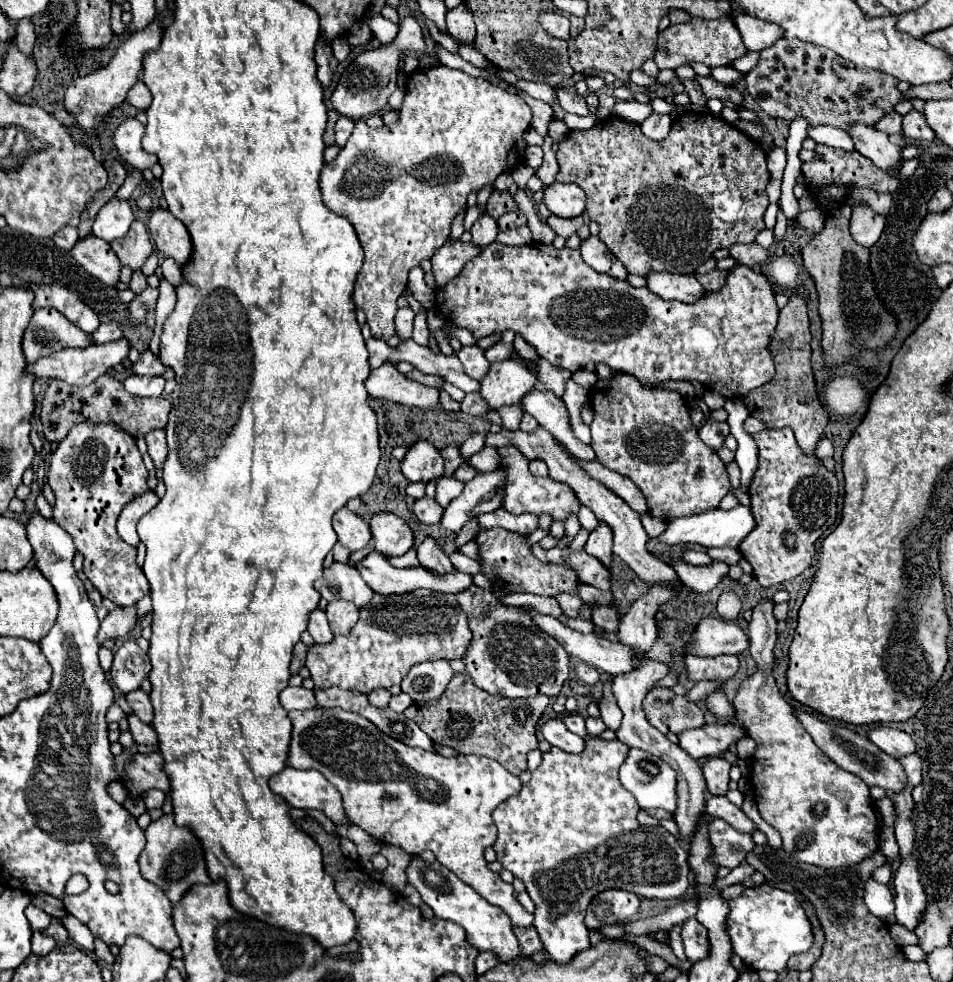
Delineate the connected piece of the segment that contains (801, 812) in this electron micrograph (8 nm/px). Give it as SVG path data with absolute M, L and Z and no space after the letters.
M762 600L752 610L750 654L756 660L758 670L740 684L738 694L734 698L738 722L742 722L748 736L756 742L756 750L750 758L750 766L752 766L750 782L756 790L756 804L758 804L760 816L780 832L782 848L796 860L814 864L820 868L852 866L864 860L864 856L872 854L880 842L880 828L874 814L870 788L852 772L844 772L840 766L828 760L828 756L820 748L816 748L812 736L808 736L808 732L796 720L792 706L780 694L776 680L772 676L772 668L774 668L772 648L776 642L776 618L772 616L772 608L774 608L772 602Z

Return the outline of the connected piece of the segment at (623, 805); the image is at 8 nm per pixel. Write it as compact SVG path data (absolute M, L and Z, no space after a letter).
M586 738L586 748L580 754L550 748L544 752L544 760L534 770L532 780L524 784L516 796L504 800L494 812L494 824L498 828L494 850L498 860L506 870L524 880L526 892L536 904L534 926L544 950L556 962L568 962L576 952L590 946L588 928L582 920L588 902L596 894L618 888L644 898L680 898L690 886L688 852L678 838L662 826L642 826L636 820L640 806L618 782L618 768L626 760L628 750L630 748L620 740L600 738Z

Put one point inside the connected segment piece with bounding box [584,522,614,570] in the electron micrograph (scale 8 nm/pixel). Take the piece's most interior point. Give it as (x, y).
(599, 544)

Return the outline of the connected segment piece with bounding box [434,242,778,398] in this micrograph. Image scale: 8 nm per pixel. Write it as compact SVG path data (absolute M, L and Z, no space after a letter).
M492 242L490 246L486 246L486 250L482 250L474 260L466 262L464 268L460 270L460 274L456 278L452 278L446 286L436 290L436 302L434 302L434 310L438 310L448 322L466 328L474 334L474 338L484 338L484 336L492 336L492 334L502 334L506 330L512 330L516 334L520 334L526 342L530 342L542 358L546 358L550 364L554 366L562 366L568 368L570 372L578 372L582 368L586 368L588 362L604 362L610 368L618 370L618 372L626 372L636 376L642 384L646 386L656 386L660 380L688 380L688 382L702 382L706 388L722 392L726 398L744 398L750 390L766 384L768 380L774 378L774 360L772 360L772 334L776 332L778 326L778 306L774 302L774 290L768 282L768 278L760 272L754 272L752 268L744 268L744 266L734 266L726 278L726 286L718 292L710 292L710 296L704 296L704 300L698 300L696 304L684 304L678 300L662 300L660 296L656 296L654 292L650 292L648 288L634 288L628 282L616 280L608 274L600 274L594 268L590 268L588 264L584 264L580 250L572 250L572 248L554 248L554 244L540 244L536 242L534 246L506 246L500 242Z

